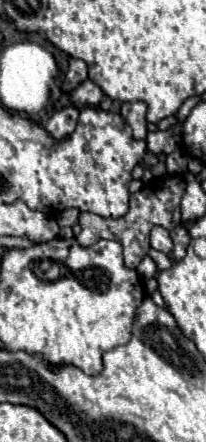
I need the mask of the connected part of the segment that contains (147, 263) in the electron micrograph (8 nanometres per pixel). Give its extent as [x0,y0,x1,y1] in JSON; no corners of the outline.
[136,256,157,280]

